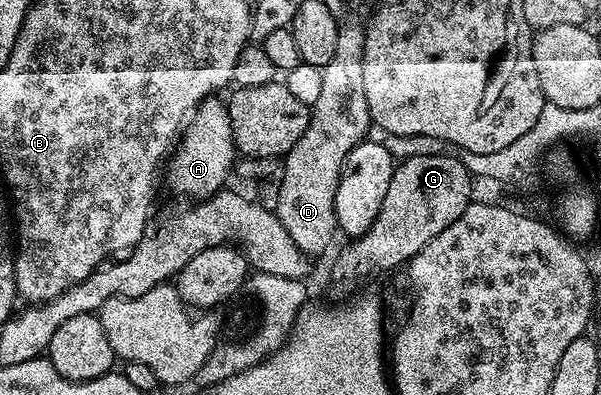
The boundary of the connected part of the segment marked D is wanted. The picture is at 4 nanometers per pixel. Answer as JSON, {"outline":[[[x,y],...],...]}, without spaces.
{"outline":[[[342,22],[339,26],[339,41],[335,45],[335,54],[327,65],[321,68],[323,86],[319,97],[309,113],[309,124],[305,135],[291,148],[283,160],[283,179],[276,184],[277,204],[275,210],[279,221],[283,221],[283,229],[287,229],[291,241],[299,245],[304,255],[316,257],[321,255],[329,247],[333,234],[338,234],[337,214],[335,213],[335,193],[339,189],[339,181],[343,173],[343,165],[355,149],[355,145],[366,142],[365,135],[371,128],[369,110],[367,109],[367,97],[363,93],[363,49],[365,48],[365,27],[357,23]]]}

